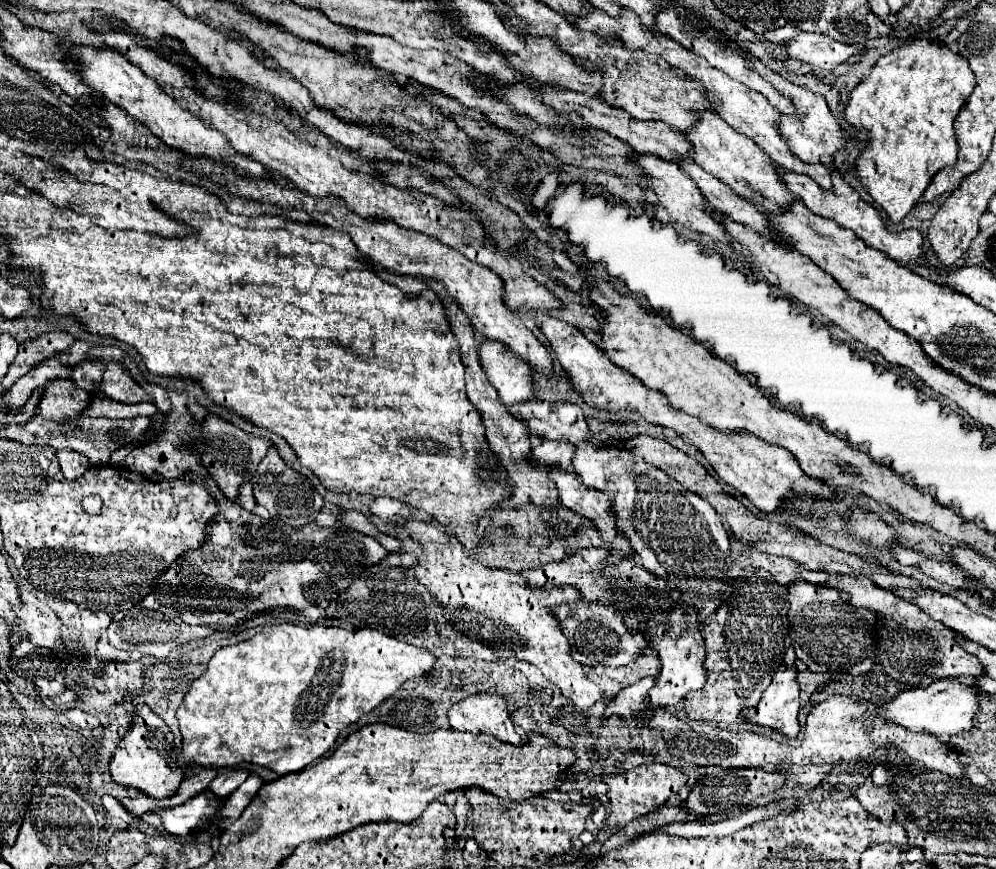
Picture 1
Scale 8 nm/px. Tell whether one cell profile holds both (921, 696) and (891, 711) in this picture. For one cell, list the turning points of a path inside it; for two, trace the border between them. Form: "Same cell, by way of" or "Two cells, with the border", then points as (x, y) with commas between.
Same cell, by way of (906, 701)

